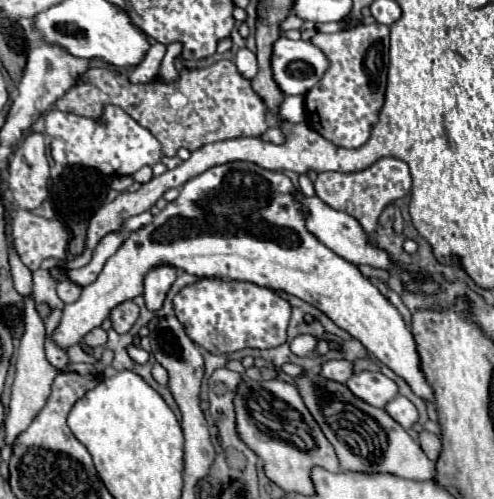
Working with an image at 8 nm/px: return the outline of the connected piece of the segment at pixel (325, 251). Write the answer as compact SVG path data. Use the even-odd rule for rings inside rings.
M231 162L223 166L209 168L207 172L191 178L183 188L175 202L169 202L155 220L133 232L123 246L105 262L101 274L97 280L83 288L83 294L77 302L65 304L61 322L53 334L55 342L61 348L69 348L71 344L79 344L79 340L91 332L93 328L101 326L101 322L109 316L109 312L135 296L143 292L143 278L147 270L159 264L173 264L189 274L201 276L201 278L223 278L223 280L243 280L253 282L257 286L265 288L277 288L285 290L289 294L299 296L301 300L313 304L317 310L321 310L325 316L329 316L339 328L349 332L353 338L357 338L377 360L381 360L387 368L391 368L399 378L403 378L411 390L425 402L435 404L433 388L427 382L423 370L421 370L421 358L417 352L415 338L411 330L407 328L403 316L399 310L357 270L355 264L347 262L345 258L339 258L333 250L323 246L307 228L303 222L303 216L299 212L299 204L291 196L291 190L295 186L283 172L273 172L259 168L251 162ZM229 178L253 178L249 184L229 184Z

